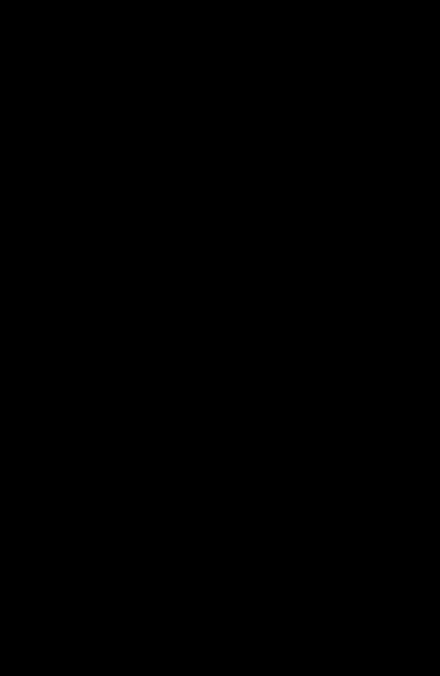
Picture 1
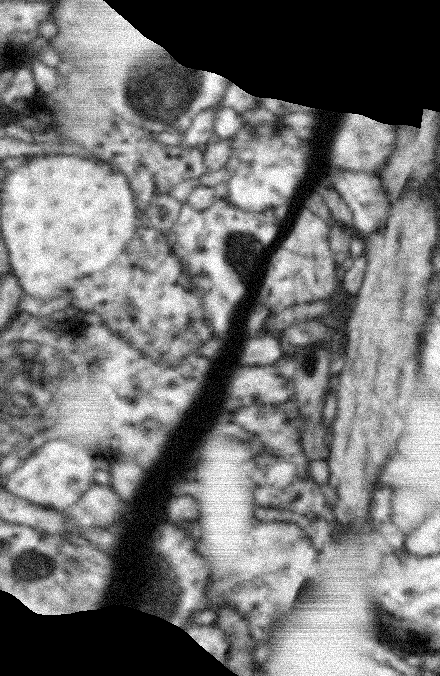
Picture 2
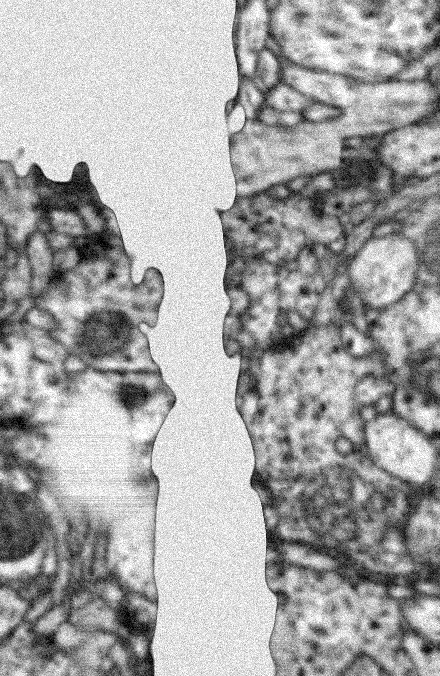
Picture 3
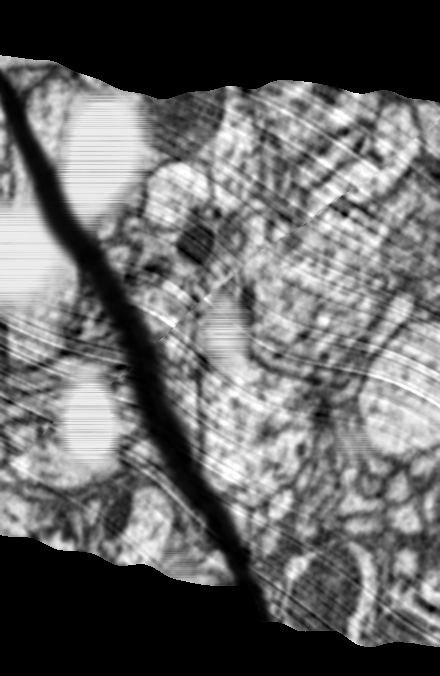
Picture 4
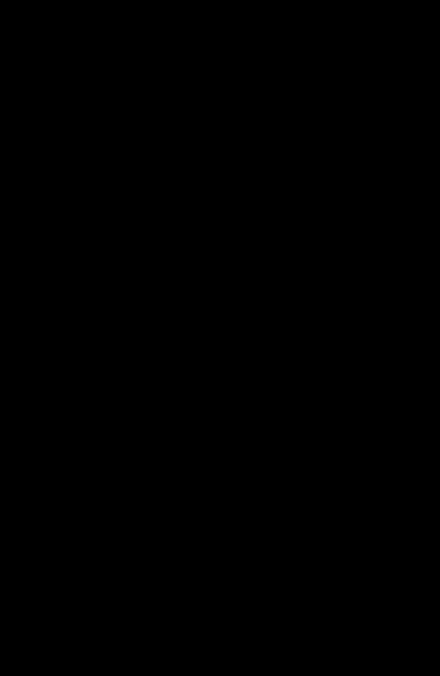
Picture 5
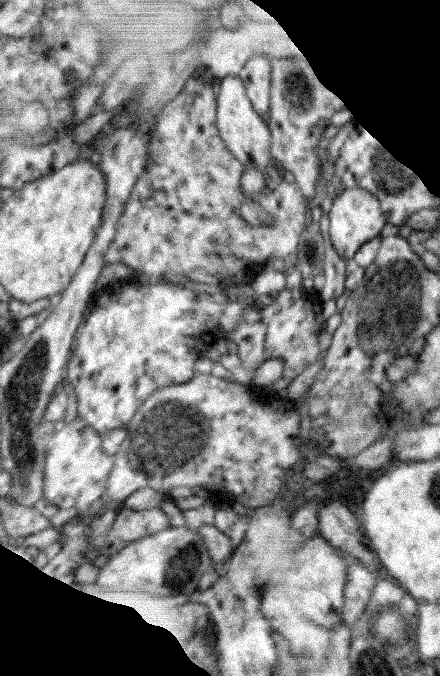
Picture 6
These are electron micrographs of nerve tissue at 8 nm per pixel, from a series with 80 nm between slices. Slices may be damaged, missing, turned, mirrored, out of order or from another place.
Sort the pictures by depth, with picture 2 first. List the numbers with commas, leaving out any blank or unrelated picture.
2, 3, 4, 6

